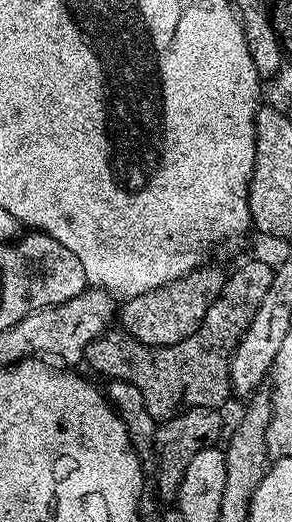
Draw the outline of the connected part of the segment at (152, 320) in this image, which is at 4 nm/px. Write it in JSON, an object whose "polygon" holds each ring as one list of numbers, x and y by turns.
{"polygon":[[202,265,174,283,151,289,142,295,136,295,122,302,119,307,120,326,129,335,135,337,140,343,149,347,166,347,195,333,207,313,207,309,219,297,225,287,226,272,221,272,217,267]]}

